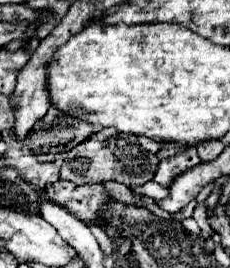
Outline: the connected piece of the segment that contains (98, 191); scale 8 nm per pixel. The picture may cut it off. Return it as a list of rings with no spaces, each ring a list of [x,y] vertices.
[[[57,181],[49,185],[45,191],[49,199],[67,207],[81,221],[99,221],[99,207],[103,205],[103,201],[109,199],[107,191],[99,183],[77,187],[69,181]]]

